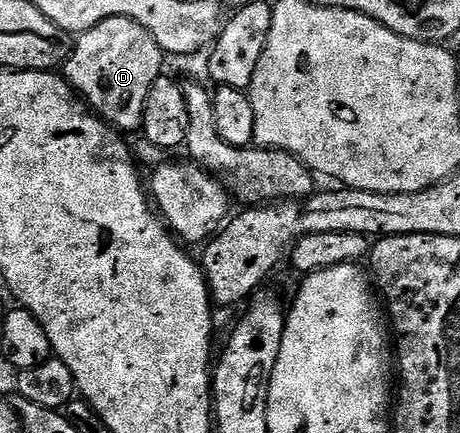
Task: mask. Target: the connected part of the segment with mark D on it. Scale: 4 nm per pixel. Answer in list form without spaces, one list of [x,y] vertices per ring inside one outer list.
[[[114,17],[74,38],[61,73],[98,116],[127,134],[143,128],[145,99],[149,99],[149,87],[164,72],[163,60],[163,49],[141,23],[128,17]]]

